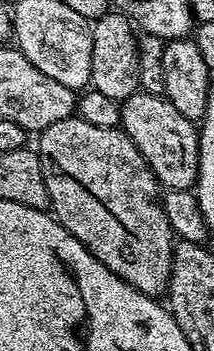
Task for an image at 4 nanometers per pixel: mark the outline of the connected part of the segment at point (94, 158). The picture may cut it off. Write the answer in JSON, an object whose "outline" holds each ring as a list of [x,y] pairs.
{"outline":[[[73,116],[66,120],[58,120],[58,124],[50,124],[50,128],[39,131],[38,138],[40,138],[38,153],[42,164],[42,176],[46,176],[46,192],[50,192],[50,200],[52,201],[50,210],[54,217],[63,224],[66,232],[70,232],[75,236],[99,262],[106,264],[106,268],[110,268],[110,272],[114,272],[122,280],[126,280],[126,284],[138,288],[138,292],[143,294],[163,295],[168,289],[168,281],[170,280],[174,235],[170,224],[166,220],[166,212],[160,203],[162,187],[156,181],[152,169],[146,164],[142,152],[138,152],[138,148],[134,148],[130,136],[126,136],[123,130],[119,128],[97,128],[95,124],[86,124],[86,120]]]}

